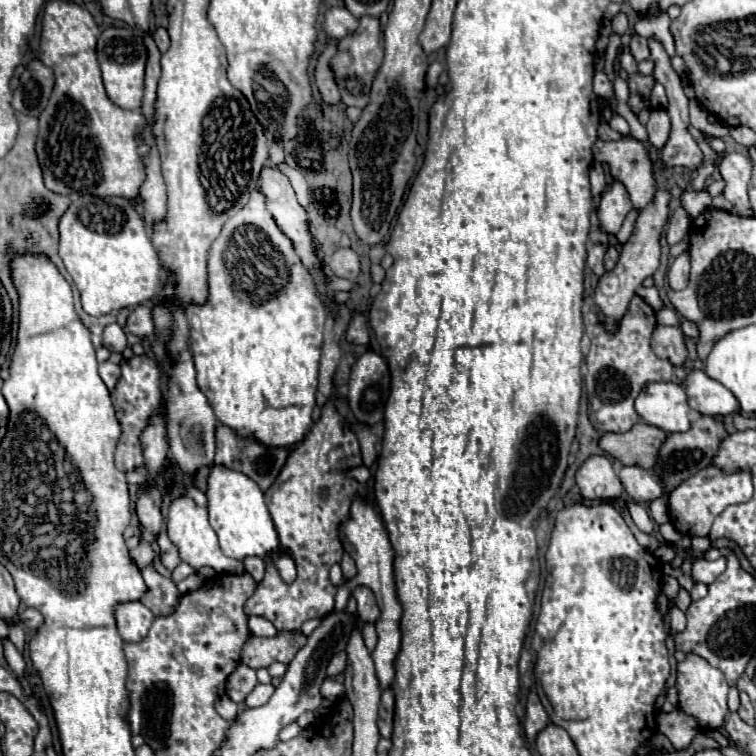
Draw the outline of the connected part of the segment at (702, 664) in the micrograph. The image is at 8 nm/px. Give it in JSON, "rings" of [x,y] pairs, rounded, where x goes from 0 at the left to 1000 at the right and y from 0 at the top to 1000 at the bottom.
{"rings":[[[909,866],[906,874],[896,882],[896,911],[898,911],[898,938],[909,946],[917,946],[925,954],[927,967],[951,964],[962,946],[962,914],[964,906],[959,901],[959,893],[940,882],[933,872],[925,866]]]}

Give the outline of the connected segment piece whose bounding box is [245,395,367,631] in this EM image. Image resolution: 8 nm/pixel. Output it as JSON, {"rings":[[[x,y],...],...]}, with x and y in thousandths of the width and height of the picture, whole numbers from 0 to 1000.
{"rings":[[[446,522],[427,536],[425,554],[409,567],[398,589],[393,589],[361,644],[351,649],[351,665],[366,697],[369,718],[390,739],[393,766],[377,771],[366,750],[353,739],[351,763],[340,782],[327,792],[324,811],[358,821],[369,835],[388,835],[406,819],[430,816],[440,808],[440,784],[446,779],[435,769],[435,753],[451,745],[454,721],[448,716],[448,694],[462,689],[462,673],[470,657],[485,657],[485,642],[459,631],[462,618],[480,615],[472,575],[446,546]]]}

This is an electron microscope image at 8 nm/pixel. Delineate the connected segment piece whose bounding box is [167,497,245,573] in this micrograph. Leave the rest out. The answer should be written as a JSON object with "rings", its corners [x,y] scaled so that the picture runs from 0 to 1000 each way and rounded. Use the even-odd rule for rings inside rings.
{"rings":[[[234,657],[234,660],[226,663],[224,679],[221,679],[221,708],[234,721],[239,742],[245,742],[245,745],[250,745],[250,747],[255,747],[261,753],[279,750],[287,758],[321,758],[324,755],[319,742],[311,742],[311,739],[300,737],[300,734],[295,734],[295,729],[290,726],[290,718],[287,718],[287,708],[276,694],[274,673],[263,671],[250,657]]]}

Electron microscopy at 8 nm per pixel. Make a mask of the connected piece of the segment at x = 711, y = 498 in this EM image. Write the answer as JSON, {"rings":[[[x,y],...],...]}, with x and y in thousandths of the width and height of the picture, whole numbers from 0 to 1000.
{"rings":[[[938,615],[922,628],[914,628],[906,634],[906,639],[898,639],[888,652],[885,652],[885,684],[890,697],[906,708],[906,710],[935,710],[940,702],[940,694],[951,679],[956,679],[959,671],[991,663],[996,655],[996,639],[993,639],[993,626],[985,620],[962,626],[946,615]]]}

